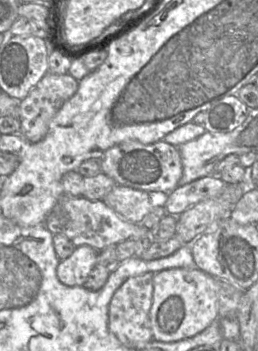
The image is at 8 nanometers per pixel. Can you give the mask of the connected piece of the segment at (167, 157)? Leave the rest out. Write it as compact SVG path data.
M127 140L114 145L101 157L101 172L110 177L116 185L150 192L170 193L177 186L183 174L181 155L178 147L164 140L152 144L142 144Z

